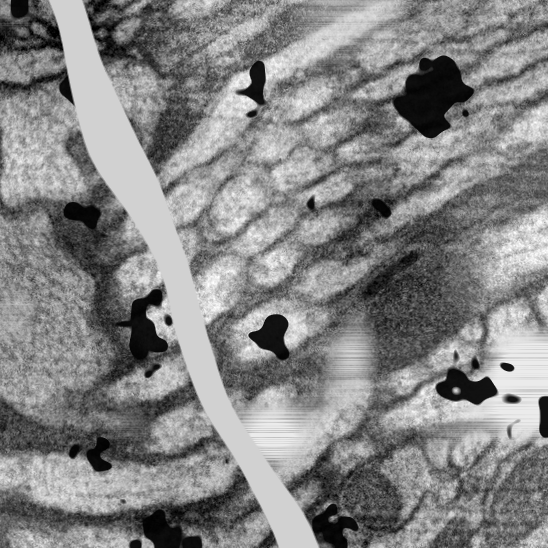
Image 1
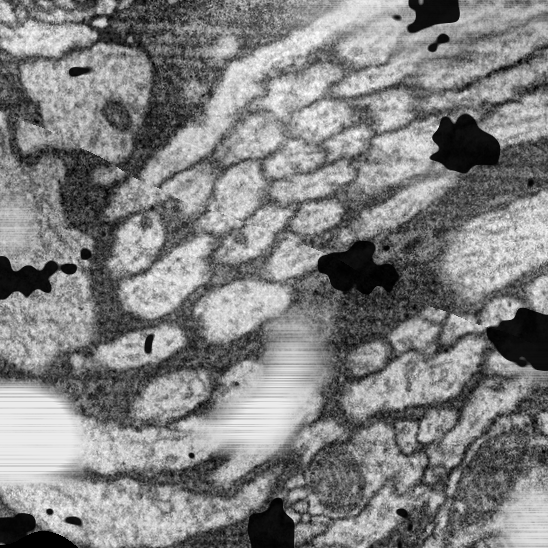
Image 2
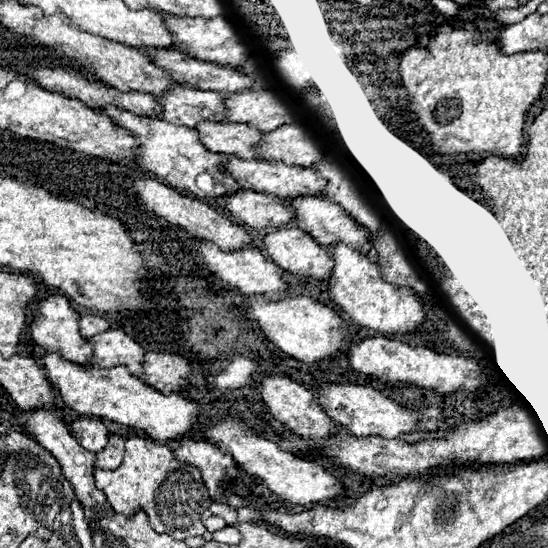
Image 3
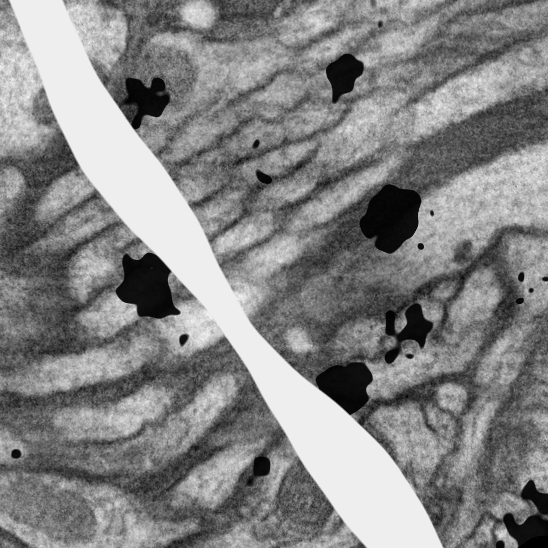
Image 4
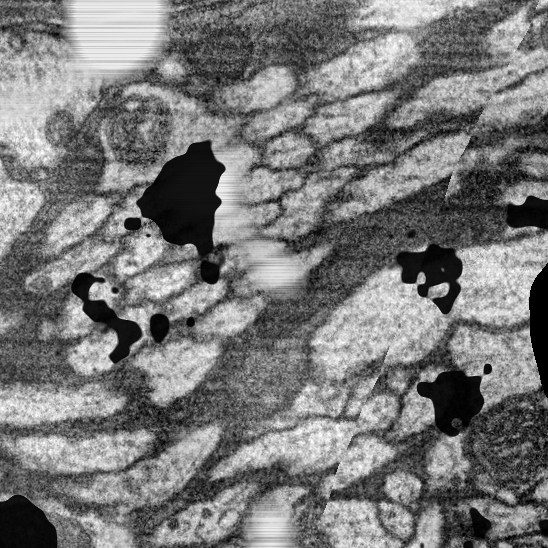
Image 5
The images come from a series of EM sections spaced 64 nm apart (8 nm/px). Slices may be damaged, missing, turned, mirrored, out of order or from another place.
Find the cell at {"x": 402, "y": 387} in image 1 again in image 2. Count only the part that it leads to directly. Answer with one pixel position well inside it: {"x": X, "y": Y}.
{"x": 369, "y": 358}

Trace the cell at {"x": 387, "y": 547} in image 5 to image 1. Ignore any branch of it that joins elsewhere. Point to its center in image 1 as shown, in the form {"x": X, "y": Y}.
{"x": 382, "y": 493}

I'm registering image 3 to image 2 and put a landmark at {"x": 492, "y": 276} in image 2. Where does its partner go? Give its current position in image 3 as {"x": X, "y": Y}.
{"x": 62, "y": 270}

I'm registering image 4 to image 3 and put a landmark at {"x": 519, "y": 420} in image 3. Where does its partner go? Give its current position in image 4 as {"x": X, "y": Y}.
{"x": 0, "y": 428}

